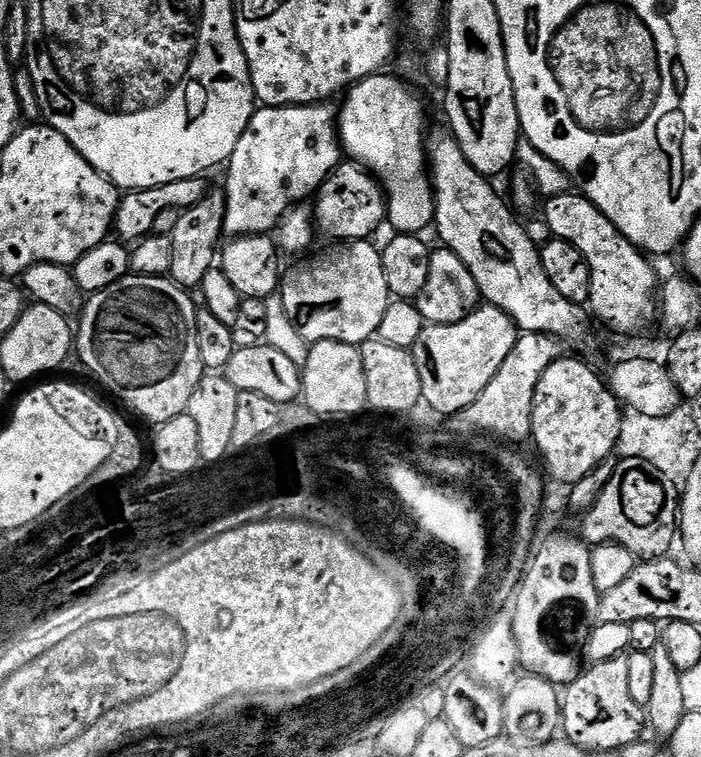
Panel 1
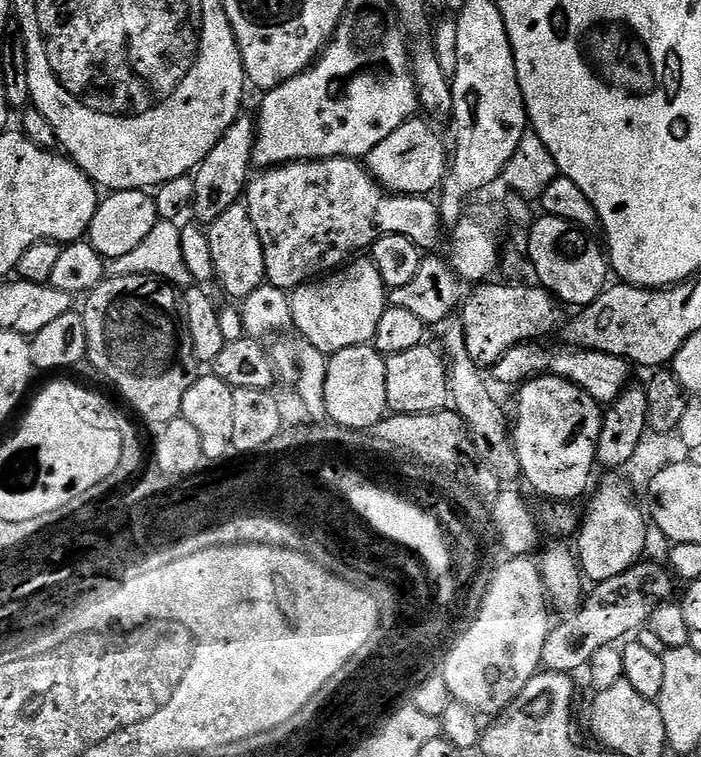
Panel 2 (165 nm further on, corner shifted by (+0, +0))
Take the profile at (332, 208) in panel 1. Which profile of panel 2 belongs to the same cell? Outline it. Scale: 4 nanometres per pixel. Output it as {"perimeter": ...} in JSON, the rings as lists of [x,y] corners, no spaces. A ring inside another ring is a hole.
{"perimeter":[[[424,118],[407,120],[401,128],[394,130],[390,138],[382,138],[374,150],[366,157],[366,167],[373,180],[389,194],[398,196],[428,196],[440,188],[450,167],[450,152],[444,149],[444,140],[431,128],[429,121]]]}

